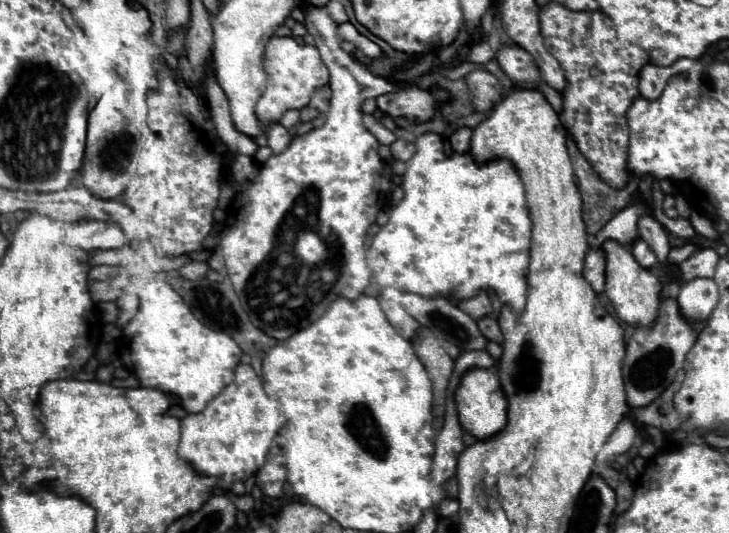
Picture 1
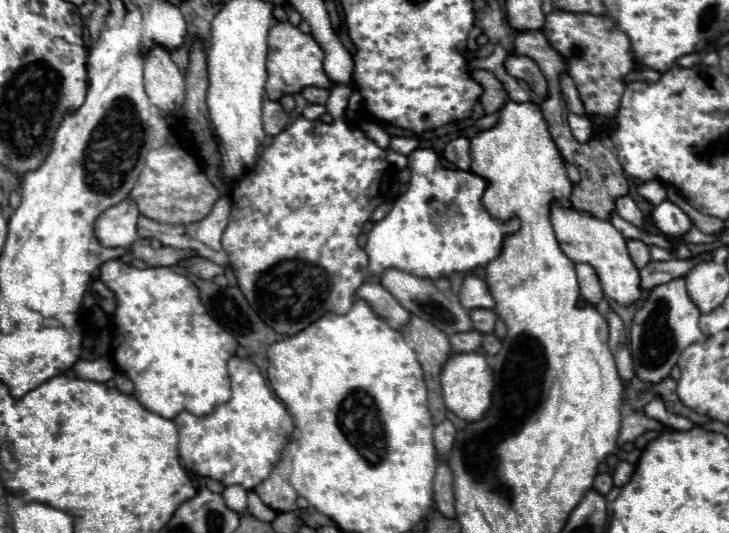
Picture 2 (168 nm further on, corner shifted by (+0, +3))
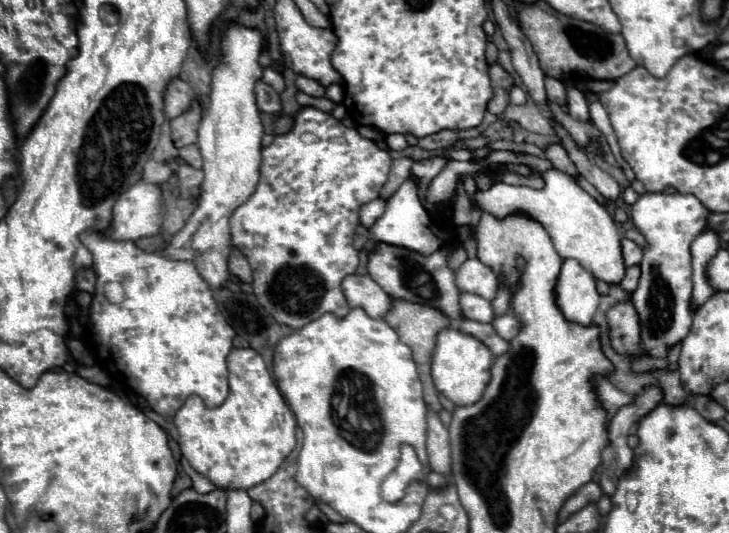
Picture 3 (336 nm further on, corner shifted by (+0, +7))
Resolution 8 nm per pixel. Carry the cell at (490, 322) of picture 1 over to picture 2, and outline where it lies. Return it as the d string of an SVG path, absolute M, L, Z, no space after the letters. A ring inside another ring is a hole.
M476 308L476 310L470 310L470 318L472 318L472 322L474 322L474 330L478 330L478 332L482 332L482 334L494 332L494 324L496 324L496 314L494 314L494 310Z

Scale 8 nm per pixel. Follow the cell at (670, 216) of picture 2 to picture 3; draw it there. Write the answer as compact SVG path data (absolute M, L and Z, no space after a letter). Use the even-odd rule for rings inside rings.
M646 192L632 204L632 220L646 238L640 262L640 282L632 292L632 302L640 314L642 344L650 356L666 358L668 348L684 340L692 326L690 292L692 292L692 240L704 232L710 210L690 194Z

